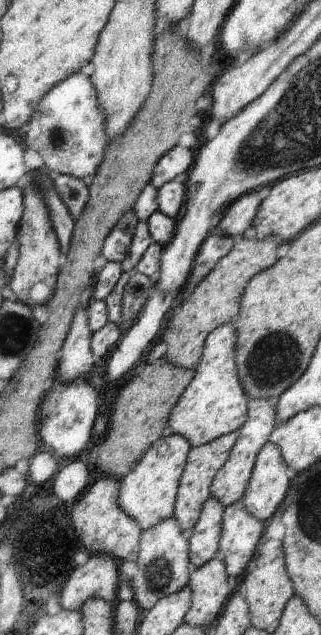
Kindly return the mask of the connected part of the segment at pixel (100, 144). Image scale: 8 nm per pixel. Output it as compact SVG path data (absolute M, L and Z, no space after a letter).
M78 73L57 84L41 101L31 118L25 142L43 160L44 169L53 176L54 186L75 220L81 217L91 194L89 181L104 162L109 146L107 114L101 107L91 77Z

